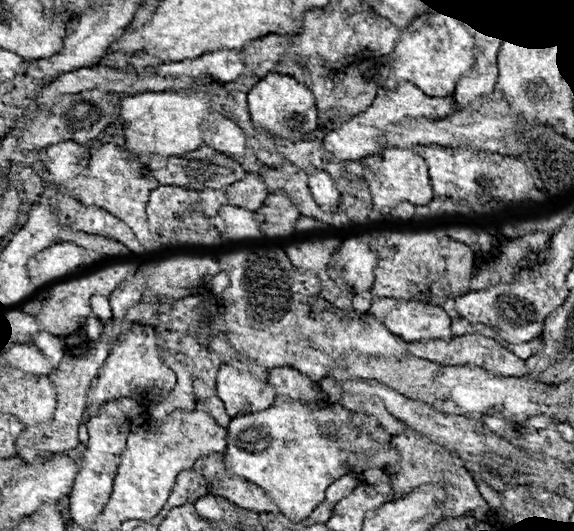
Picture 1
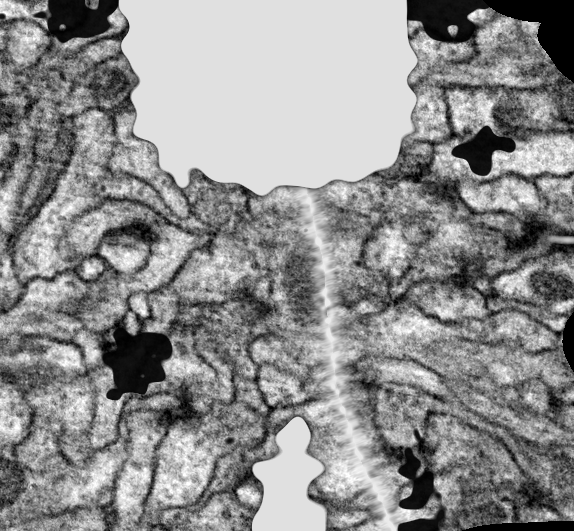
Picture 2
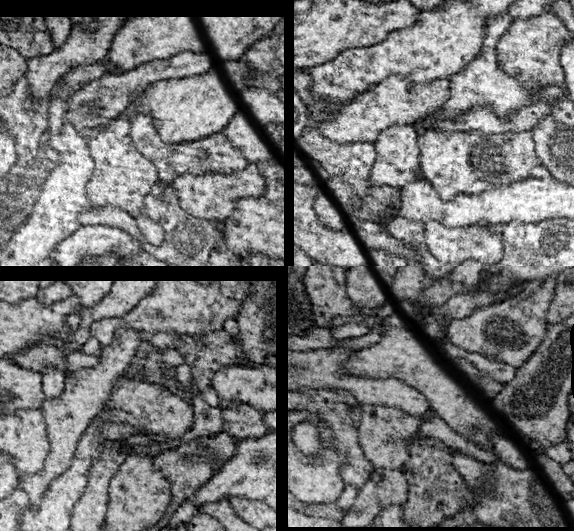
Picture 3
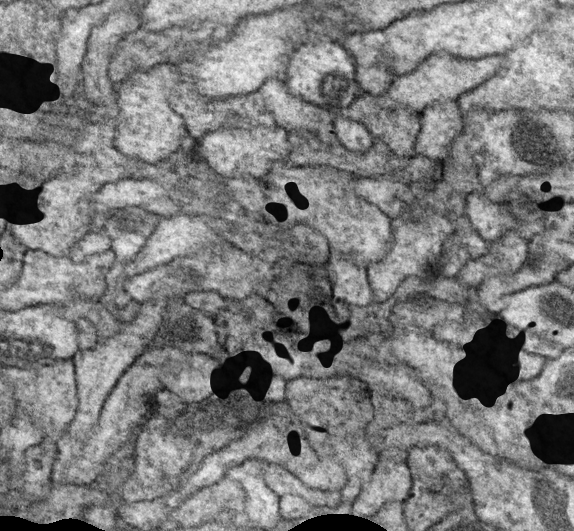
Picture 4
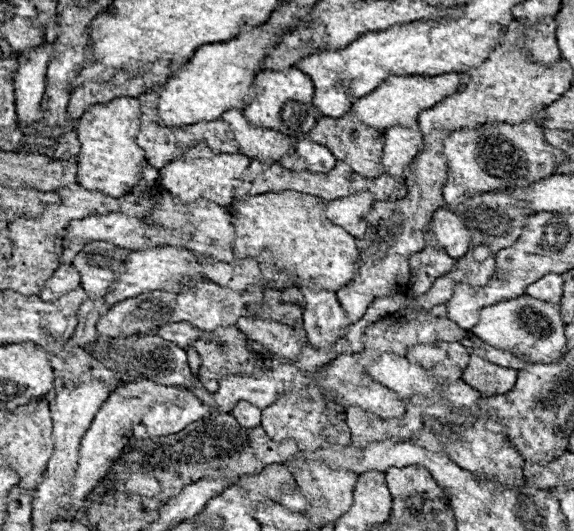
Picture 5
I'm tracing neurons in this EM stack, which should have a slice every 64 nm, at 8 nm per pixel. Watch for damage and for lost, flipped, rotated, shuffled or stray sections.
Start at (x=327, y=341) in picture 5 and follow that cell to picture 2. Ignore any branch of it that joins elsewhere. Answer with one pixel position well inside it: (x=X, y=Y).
(x=343, y=251)

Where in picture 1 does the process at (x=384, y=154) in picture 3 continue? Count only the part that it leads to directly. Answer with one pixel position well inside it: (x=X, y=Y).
(x=395, y=175)

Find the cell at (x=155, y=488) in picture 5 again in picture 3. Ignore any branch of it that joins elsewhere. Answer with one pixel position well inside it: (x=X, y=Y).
(x=139, y=495)

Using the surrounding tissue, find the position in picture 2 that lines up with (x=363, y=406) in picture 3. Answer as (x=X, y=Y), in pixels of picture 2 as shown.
(x=380, y=384)

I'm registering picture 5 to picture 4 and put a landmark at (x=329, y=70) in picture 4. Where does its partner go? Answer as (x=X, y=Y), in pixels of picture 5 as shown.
(x=288, y=95)

